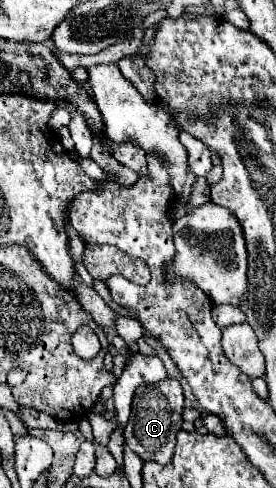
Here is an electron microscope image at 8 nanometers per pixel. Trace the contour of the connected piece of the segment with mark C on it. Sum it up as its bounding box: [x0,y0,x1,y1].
[125,378,183,464]

